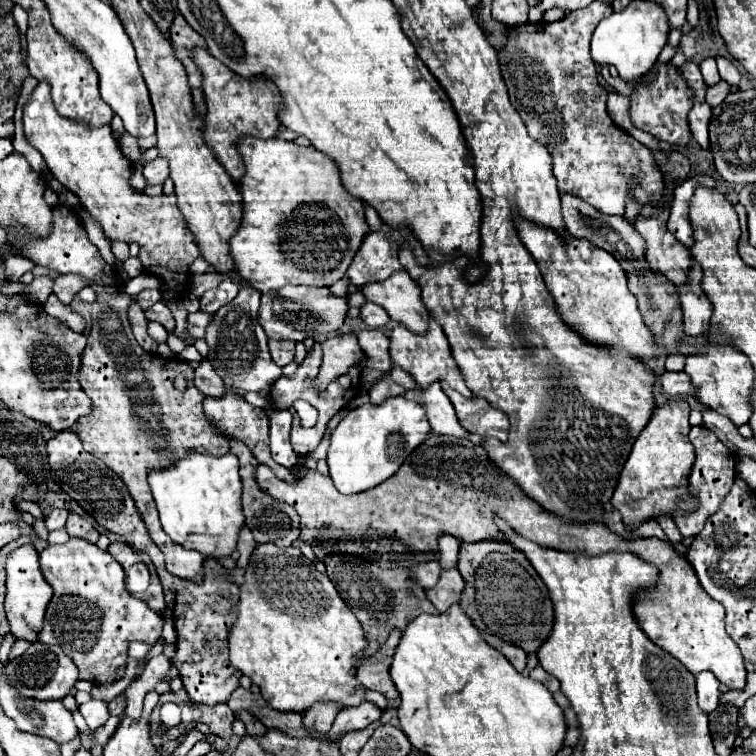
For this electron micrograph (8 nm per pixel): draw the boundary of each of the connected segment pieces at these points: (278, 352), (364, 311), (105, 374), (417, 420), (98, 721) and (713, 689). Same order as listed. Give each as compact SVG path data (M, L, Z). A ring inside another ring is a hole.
M269 341L269 353L271 353L271 359L279 367L285 367L293 361L295 343L293 341Z
M365 303L361 307L361 319L371 327L371 329L383 329L389 323L389 315L383 307L375 305L375 303Z
M93 285L93 289L97 291L97 301L91 311L93 329L87 337L87 349L81 353L79 369L79 383L91 399L93 411L89 417L77 421L75 433L89 453L99 457L123 479L149 535L167 559L167 571L179 579L203 581L203 555L175 545L163 531L147 483L147 473L171 465L171 461L183 457L187 449L199 449L201 453L211 455L229 453L229 441L211 427L203 413L205 397L193 385L193 367L179 359L163 359L161 355L149 355L143 351L135 341L127 319L131 299L117 291L117 287ZM177 373L187 375L189 387L185 391L173 387L173 377Z
M389 397L383 405L361 405L351 409L331 435L327 451L329 475L339 493L351 495L373 489L399 471L399 465L417 449L429 435L425 411L405 397Z
M105 701L83 703L83 705L79 705L79 713L85 717L85 721L91 729L99 729L109 719L109 709L107 709Z
M703 671L697 675L697 697L699 697L699 707L705 713L711 713L717 703L719 703L719 681L713 673Z

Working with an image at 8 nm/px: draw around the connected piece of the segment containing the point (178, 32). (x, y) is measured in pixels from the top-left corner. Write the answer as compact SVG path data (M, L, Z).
M177 15L173 25L171 25L171 41L173 41L173 49L175 49L175 57L183 63L185 71L187 71L187 77L189 77L189 87L201 87L201 73L199 73L199 67L195 65L193 57L191 57L191 49L193 47L201 47L201 49L207 49L207 43L205 39L195 33L187 21L183 19L183 15Z

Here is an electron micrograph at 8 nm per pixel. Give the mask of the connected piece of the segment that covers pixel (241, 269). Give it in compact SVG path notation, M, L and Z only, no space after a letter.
M243 137L237 149L245 163L245 175L239 183L239 191L243 195L243 223L229 241L231 257L237 263L235 279L249 283L261 293L267 293L289 283L329 287L345 277L345 271L359 251L369 225L365 223L363 201L351 197L345 191L339 169L331 157L315 151L313 147L303 149L297 147L297 143L287 143L281 139Z

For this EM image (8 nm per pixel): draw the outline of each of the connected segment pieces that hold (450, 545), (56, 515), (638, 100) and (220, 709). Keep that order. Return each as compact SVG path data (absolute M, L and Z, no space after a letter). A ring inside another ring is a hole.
M443 535L443 537L439 537L439 547L441 547L441 561L439 561L441 567L443 569L457 567L461 543L455 537L451 537L451 535Z
M53 509L47 517L45 517L45 525L49 531L55 531L55 529L63 529L65 527L65 521L67 521L67 511L65 509Z
M671 63L665 65L655 65L653 67L655 77L653 79L643 79L631 93L631 121L635 127L651 133L659 140L669 143L669 145L687 145L691 139L691 129L687 121L687 113L693 107L693 93L679 73L677 67Z
M227 705L203 707L203 711L205 711L203 723L207 723L215 735L223 735L225 741L229 743L229 753L233 753L235 747L237 747L239 741L241 741L241 739L231 731L231 725L233 725L233 721L235 721L235 713L233 713Z

